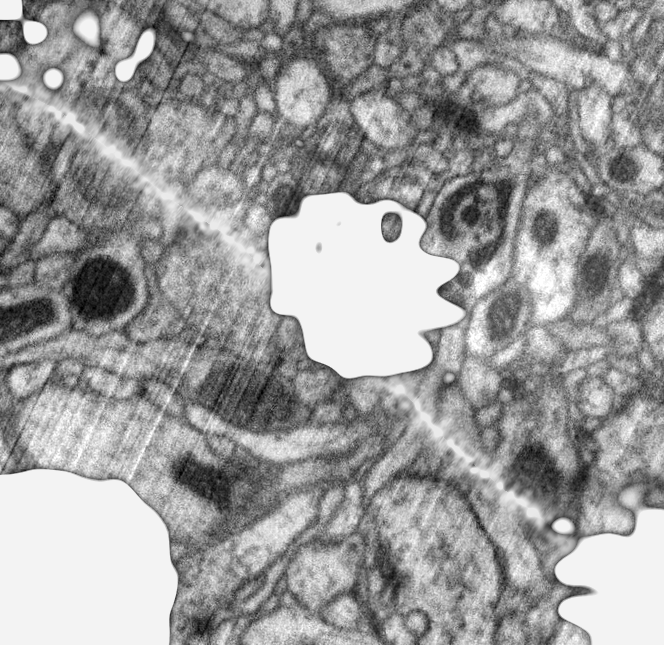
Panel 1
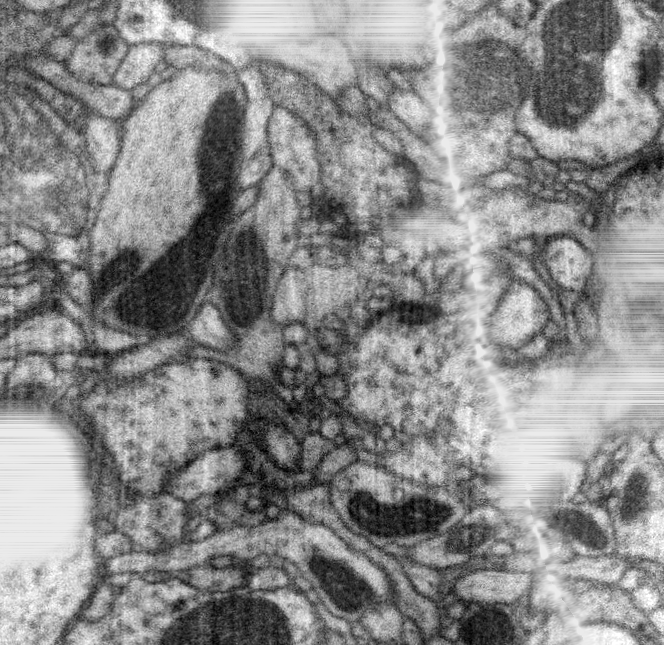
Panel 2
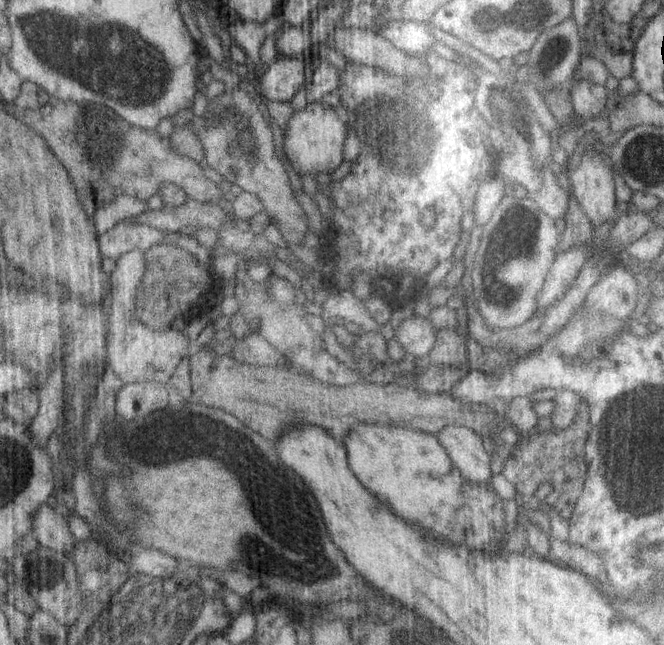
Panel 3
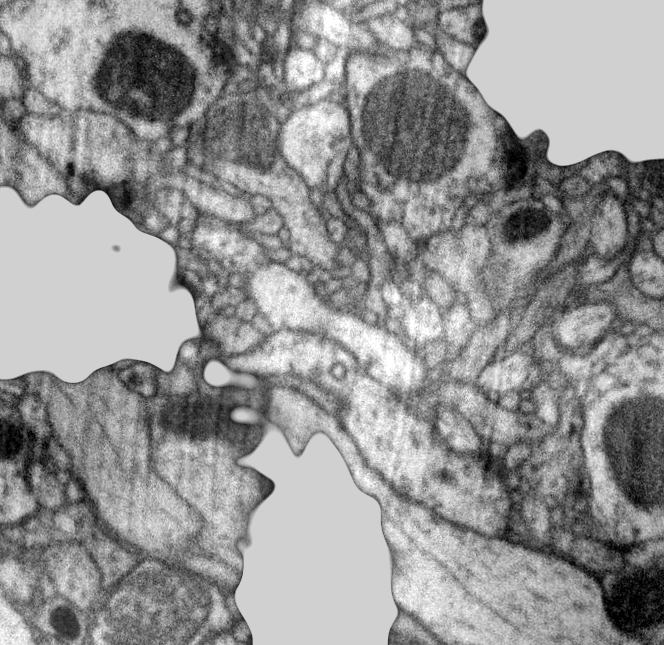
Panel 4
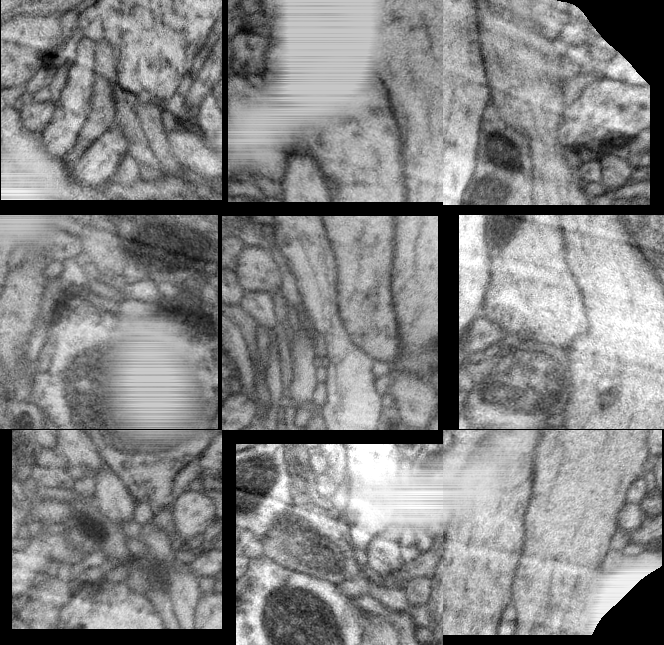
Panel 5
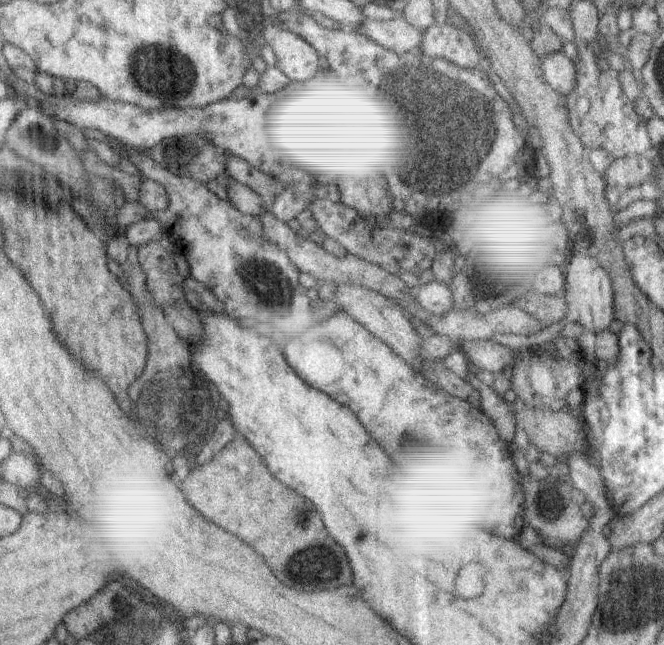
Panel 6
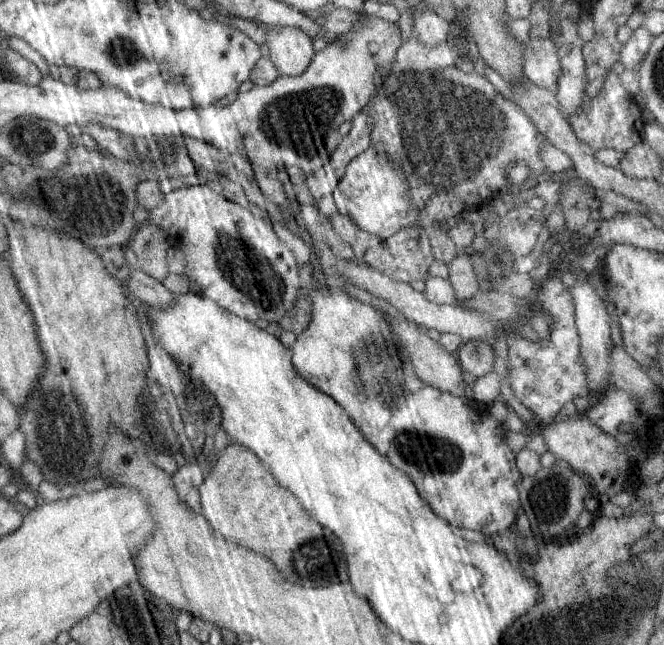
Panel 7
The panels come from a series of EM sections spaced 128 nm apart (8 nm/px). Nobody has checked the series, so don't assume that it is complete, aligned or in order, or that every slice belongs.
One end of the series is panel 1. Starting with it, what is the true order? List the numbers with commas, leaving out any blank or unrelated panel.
1, 2, 3, 4, 5, 6, 7

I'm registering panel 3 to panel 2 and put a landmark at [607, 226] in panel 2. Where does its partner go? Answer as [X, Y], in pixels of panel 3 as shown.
[257, 45]

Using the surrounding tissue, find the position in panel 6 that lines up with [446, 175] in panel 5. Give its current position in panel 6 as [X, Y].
[350, 510]

